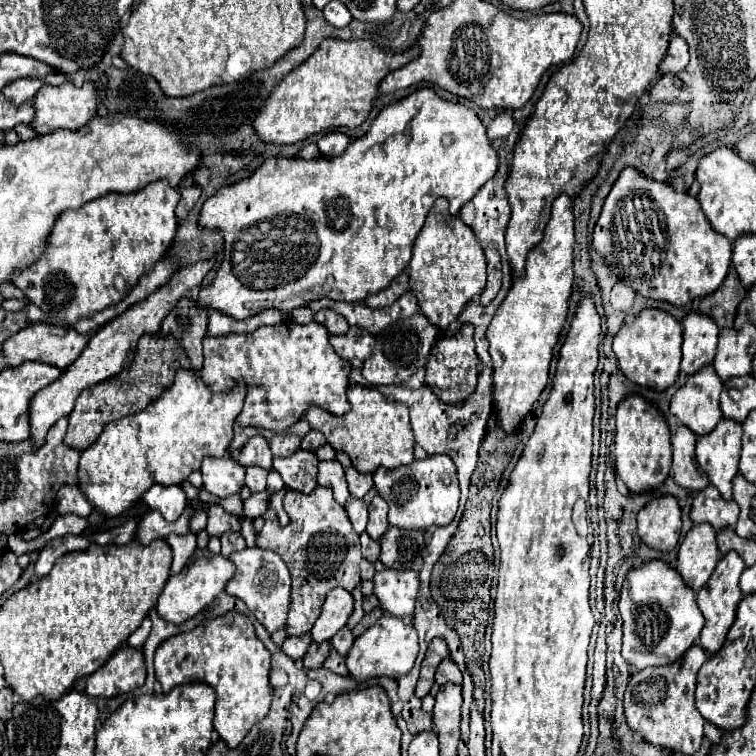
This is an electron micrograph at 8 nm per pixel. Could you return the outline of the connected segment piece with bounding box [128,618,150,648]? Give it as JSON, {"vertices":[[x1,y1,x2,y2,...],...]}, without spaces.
{"vertices":[[146,618,146,620,140,624,140,628,128,638,128,644,134,646,134,648,142,648,144,642,146,642,146,638,148,638,148,634,150,634,150,618]]}

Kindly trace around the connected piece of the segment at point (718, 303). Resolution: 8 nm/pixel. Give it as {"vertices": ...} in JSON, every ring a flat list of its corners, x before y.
{"vertices":[[730,266,728,276,724,278,722,286,700,300,700,312,710,316,720,328,730,328,734,324,734,314,742,298,746,296,746,288,742,286,734,266]]}

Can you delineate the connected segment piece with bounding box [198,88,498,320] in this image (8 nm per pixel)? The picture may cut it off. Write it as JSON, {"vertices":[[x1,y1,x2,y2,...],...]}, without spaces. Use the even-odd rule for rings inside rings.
{"vertices":[[420,88,420,90,412,92,410,96,384,106,380,110,378,118,372,122,370,130,362,138,354,140,352,146,348,146,348,150,340,156,316,156,312,160,268,158,250,178,244,178,232,186,220,188,202,206,202,212,200,212,202,220,200,222,206,228,218,228,224,234,224,260,220,264,220,270,218,270,214,282,200,290,198,304,242,320,242,318,256,314,258,312,256,306,260,306,260,304,264,304,264,310,276,308,280,312,292,312,294,308,308,306,312,300,320,300,324,296,338,300,338,302,364,302,368,296,384,290,392,282,392,278,396,278,400,272,404,272,408,268,410,258,412,258,414,240,426,220,428,210,434,206,434,202,438,198,446,198,450,202,450,214,458,216,460,208,466,202,470,202,476,196,476,192,496,174,496,166,498,166,498,156,492,150,492,146,486,138,486,130,484,130,480,118,476,116,476,112,472,108,462,106,462,104,454,104,454,102,440,98,432,88]]}

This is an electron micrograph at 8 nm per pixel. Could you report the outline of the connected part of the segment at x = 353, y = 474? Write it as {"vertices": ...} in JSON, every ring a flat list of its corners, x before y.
{"vertices":[[354,466,346,468,346,478,348,478,350,494,352,494,354,498,364,498,364,494,374,486,372,474,360,474]]}

